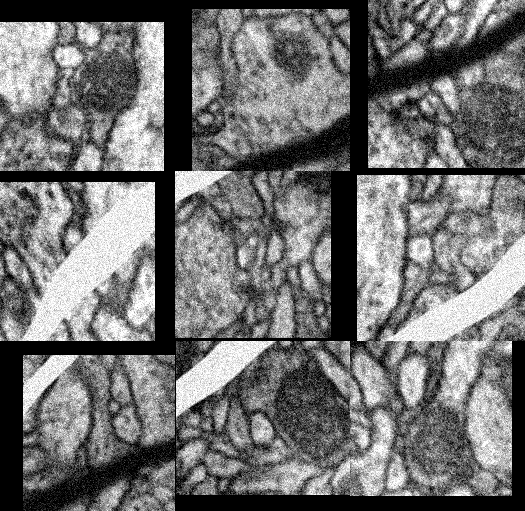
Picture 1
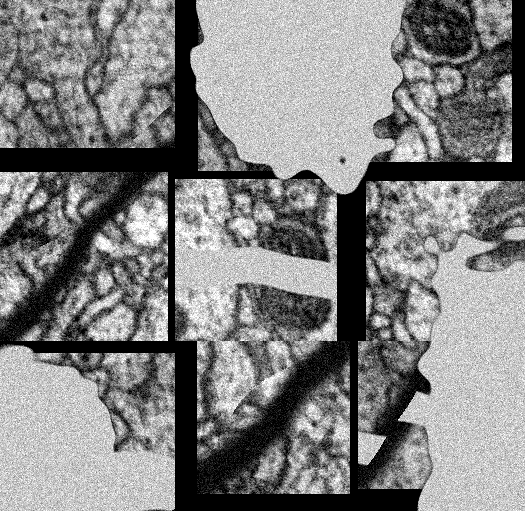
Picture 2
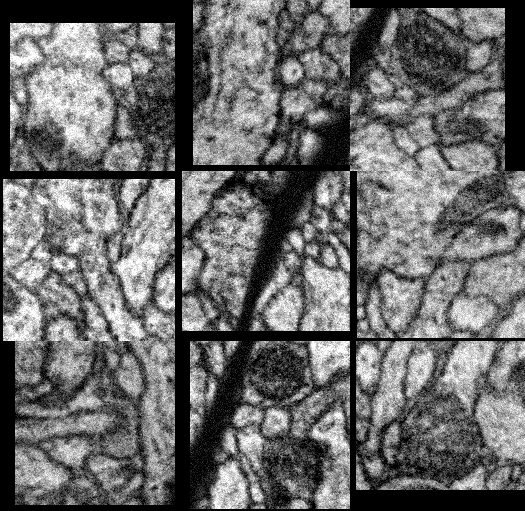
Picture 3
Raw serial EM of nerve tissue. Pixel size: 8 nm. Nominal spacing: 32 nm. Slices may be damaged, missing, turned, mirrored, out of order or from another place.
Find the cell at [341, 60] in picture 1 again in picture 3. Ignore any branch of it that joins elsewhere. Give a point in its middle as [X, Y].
[431, 159]

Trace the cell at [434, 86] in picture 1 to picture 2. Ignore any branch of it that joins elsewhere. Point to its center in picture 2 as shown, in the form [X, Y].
[425, 96]

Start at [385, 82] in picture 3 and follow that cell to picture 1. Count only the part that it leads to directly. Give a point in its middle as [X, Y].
[263, 431]

